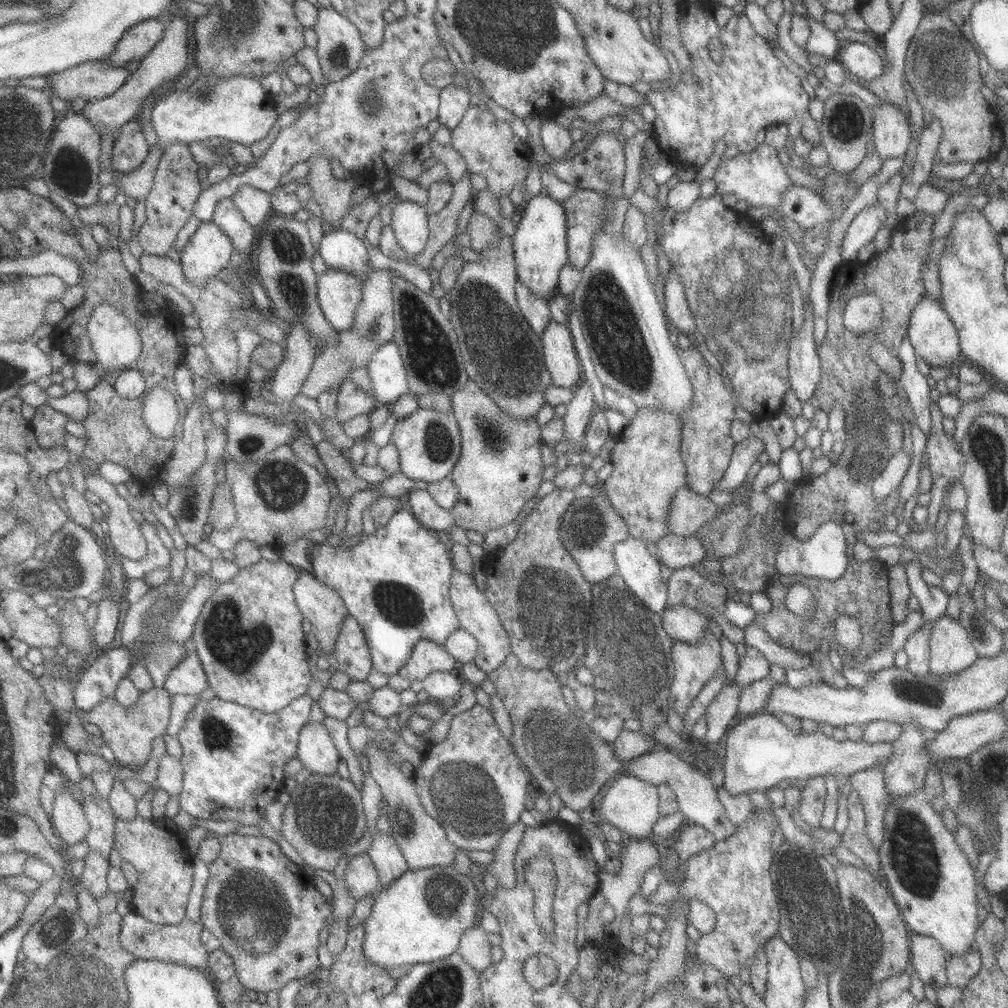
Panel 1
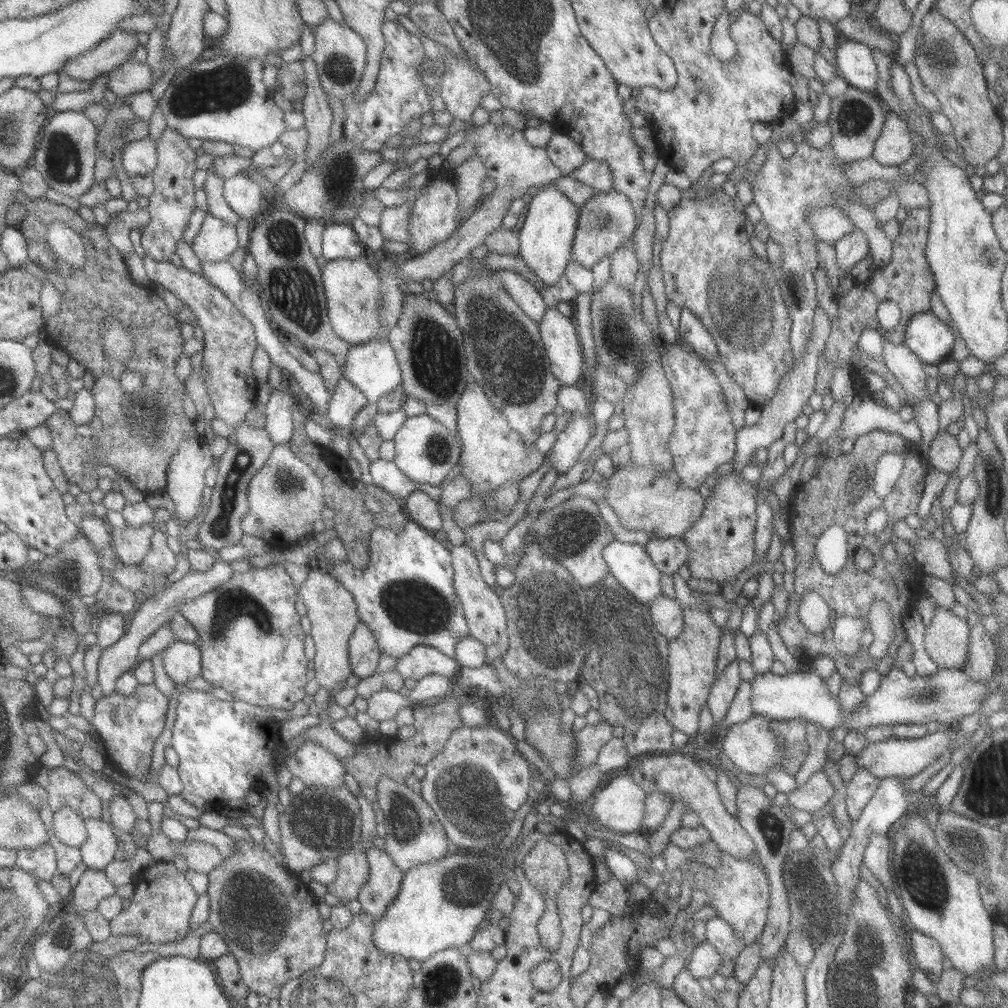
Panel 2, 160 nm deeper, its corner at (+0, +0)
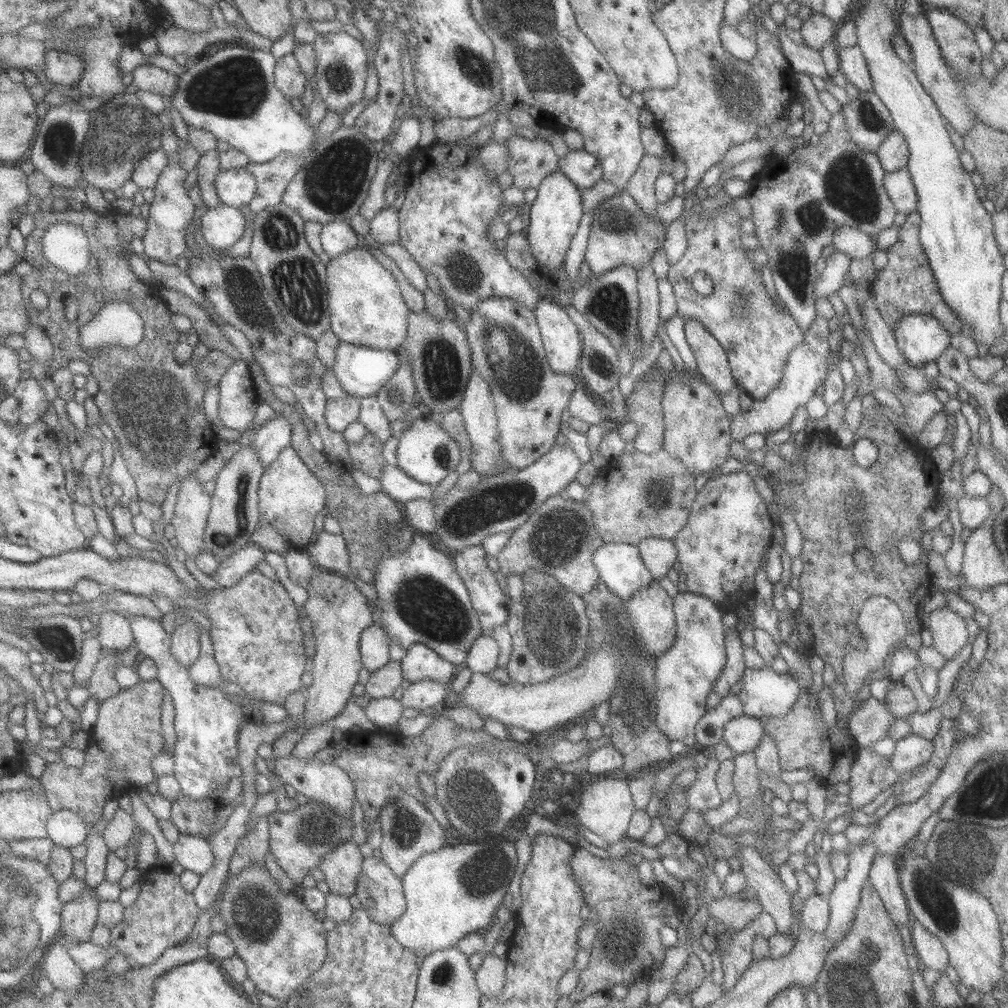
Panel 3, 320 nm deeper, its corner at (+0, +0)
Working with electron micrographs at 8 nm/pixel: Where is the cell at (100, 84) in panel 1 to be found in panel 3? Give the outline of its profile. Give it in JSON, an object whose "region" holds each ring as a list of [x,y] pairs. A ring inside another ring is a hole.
{"region":[[[154,65],[138,66],[132,74],[132,84],[138,89],[159,94],[161,97],[169,98],[169,100],[177,92],[180,85],[181,76],[175,76],[175,74]]]}

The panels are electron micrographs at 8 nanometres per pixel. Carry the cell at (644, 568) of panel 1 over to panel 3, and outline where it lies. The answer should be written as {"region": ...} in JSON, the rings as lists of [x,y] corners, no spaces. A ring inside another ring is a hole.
{"region":[[[605,542],[594,554],[600,580],[621,600],[629,599],[635,591],[654,582],[637,549],[629,544]]]}

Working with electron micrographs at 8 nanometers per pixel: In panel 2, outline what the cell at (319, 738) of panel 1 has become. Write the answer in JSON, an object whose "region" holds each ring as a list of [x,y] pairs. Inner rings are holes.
{"region":[[[315,742],[303,743],[283,764],[289,767],[292,775],[299,778],[306,787],[319,786],[324,788],[339,788],[345,784],[346,768],[341,760],[329,750]]]}

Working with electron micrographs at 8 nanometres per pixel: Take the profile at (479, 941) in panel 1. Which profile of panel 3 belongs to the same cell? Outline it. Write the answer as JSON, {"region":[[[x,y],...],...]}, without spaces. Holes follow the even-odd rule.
{"region":[[[485,955],[481,966],[476,970],[478,987],[484,996],[499,996],[505,990],[508,962],[495,955]]]}

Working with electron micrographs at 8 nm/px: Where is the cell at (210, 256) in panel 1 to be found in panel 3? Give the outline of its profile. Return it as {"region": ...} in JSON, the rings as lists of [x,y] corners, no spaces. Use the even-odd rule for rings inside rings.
{"region":[[[225,204],[219,208],[207,208],[202,216],[203,239],[217,252],[226,252],[243,239],[248,223],[249,218],[239,208]]]}

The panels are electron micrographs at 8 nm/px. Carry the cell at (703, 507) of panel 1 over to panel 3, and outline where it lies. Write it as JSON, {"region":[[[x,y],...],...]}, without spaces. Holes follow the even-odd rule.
{"region":[[[663,448],[647,454],[624,450],[598,471],[589,489],[590,495],[583,503],[593,512],[598,533],[607,543],[623,544],[650,538],[671,541],[686,523],[696,495],[694,476]]]}

